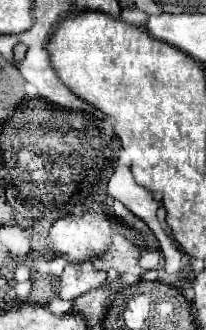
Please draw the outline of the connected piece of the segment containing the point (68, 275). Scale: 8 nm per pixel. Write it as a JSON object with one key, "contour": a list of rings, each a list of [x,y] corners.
{"contour":[[[92,262],[80,264],[80,266],[68,266],[64,268],[60,276],[60,298],[62,300],[74,300],[82,296],[84,292],[102,286],[106,280],[104,270],[96,270]]]}

